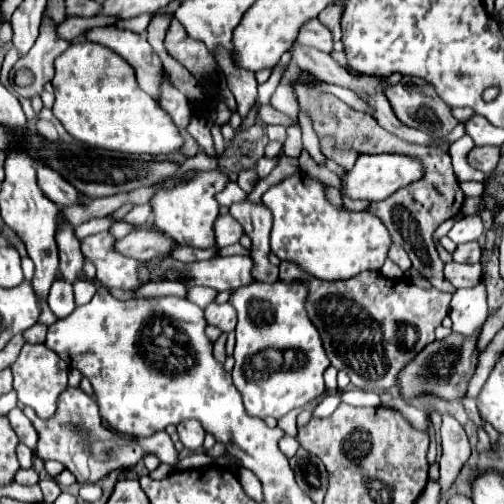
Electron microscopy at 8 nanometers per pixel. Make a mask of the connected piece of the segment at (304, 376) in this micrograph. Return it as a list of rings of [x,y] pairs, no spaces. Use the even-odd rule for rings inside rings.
[[[276,281],[276,283],[252,283],[252,285],[244,285],[240,289],[234,289],[228,303],[236,309],[238,313],[238,325],[236,325],[236,349],[234,349],[234,359],[236,359],[236,365],[232,369],[232,379],[234,379],[234,385],[236,389],[242,393],[244,397],[244,409],[248,415],[252,417],[274,417],[274,419],[280,419],[282,415],[286,415],[290,409],[302,409],[306,407],[310,401],[314,401],[318,395],[322,395],[324,391],[324,369],[330,365],[328,361],[328,355],[322,347],[322,339],[318,335],[318,329],[314,327],[314,323],[310,321],[308,313],[306,313],[306,303],[308,299],[308,287],[302,283],[302,281]],[[268,347],[274,347],[274,349],[296,349],[296,351],[302,351],[304,357],[306,357],[306,363],[300,367],[300,369],[290,369],[290,371],[276,371],[276,373],[270,373],[266,379],[248,379],[244,375],[244,363],[248,357],[268,349]]]

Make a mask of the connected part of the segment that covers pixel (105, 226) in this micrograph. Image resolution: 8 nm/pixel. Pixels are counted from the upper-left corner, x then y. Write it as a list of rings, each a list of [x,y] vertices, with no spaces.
[[[110,217],[91,219],[90,221],[85,222],[80,226],[76,227],[75,235],[79,240],[82,240],[89,235],[108,231],[110,225],[114,221],[115,219],[111,219]]]

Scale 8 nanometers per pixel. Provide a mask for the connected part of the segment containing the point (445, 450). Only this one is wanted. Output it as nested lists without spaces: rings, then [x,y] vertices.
[[[442,413],[442,455],[438,459],[440,463],[440,485],[442,491],[446,491],[452,481],[456,479],[458,471],[470,457],[470,443],[466,437],[466,431],[456,421],[452,413]]]

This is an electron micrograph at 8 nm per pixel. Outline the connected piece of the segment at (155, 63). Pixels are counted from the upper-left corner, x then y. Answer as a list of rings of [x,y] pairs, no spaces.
[[[96,27],[86,33],[88,41],[96,41],[112,51],[116,51],[120,57],[124,57],[136,71],[138,85],[156,101],[160,103],[160,85],[164,81],[164,67],[160,57],[152,51],[146,37],[114,29],[114,27]]]

